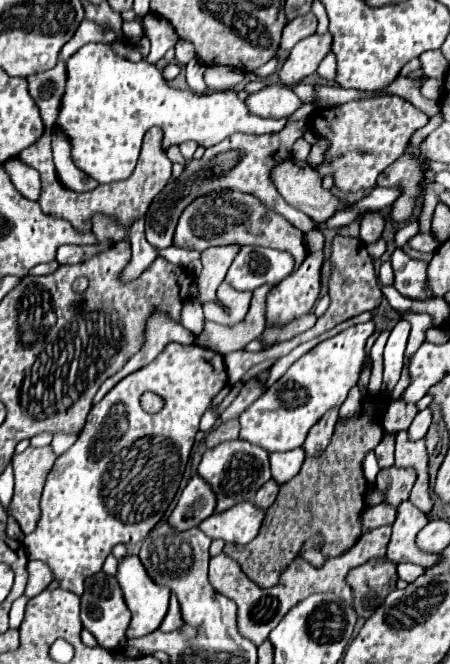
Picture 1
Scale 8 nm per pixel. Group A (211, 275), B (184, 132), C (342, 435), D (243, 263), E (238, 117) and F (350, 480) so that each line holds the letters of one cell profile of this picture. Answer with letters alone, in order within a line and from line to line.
A
B E
C F
D

